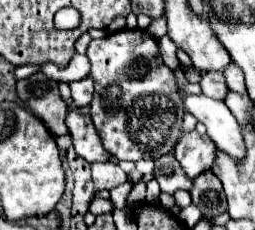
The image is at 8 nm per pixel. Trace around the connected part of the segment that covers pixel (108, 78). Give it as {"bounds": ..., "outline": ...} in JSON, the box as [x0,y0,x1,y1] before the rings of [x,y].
{"bounds":[70,28,184,162],"outline":[[[138,28],[120,30],[114,34],[108,34],[102,40],[92,40],[86,56],[90,58],[90,64],[92,64],[90,78],[94,80],[94,84],[90,78],[84,78],[84,80],[72,82],[70,90],[72,90],[72,100],[78,106],[88,106],[94,94],[94,100],[90,104],[90,116],[102,138],[104,148],[118,160],[132,160],[132,162],[142,160],[142,158],[158,160],[162,154],[172,152],[180,136],[178,130],[182,124],[184,106],[182,106],[182,98],[174,82],[174,72],[162,62],[158,42],[154,42],[152,36],[148,36],[144,30],[138,30]]]}

